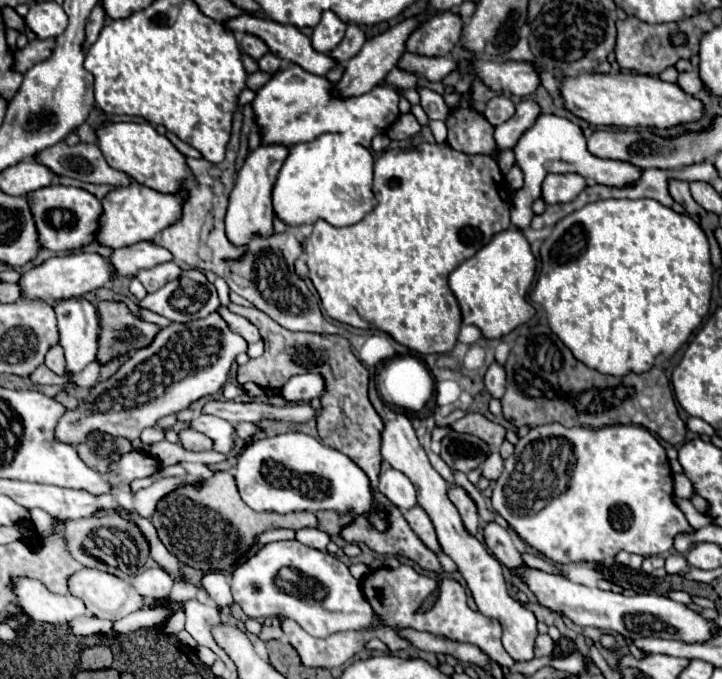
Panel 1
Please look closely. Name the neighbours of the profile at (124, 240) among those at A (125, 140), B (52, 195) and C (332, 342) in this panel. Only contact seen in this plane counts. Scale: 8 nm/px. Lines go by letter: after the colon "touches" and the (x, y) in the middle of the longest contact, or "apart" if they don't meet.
A: touches (159, 190)
B: touches (99, 218)
C: apart

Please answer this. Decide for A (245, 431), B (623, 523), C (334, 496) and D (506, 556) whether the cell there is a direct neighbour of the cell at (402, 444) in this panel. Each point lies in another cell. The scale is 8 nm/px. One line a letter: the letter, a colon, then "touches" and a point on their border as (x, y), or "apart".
A: apart
B: apart
C: apart
D: touches (487, 549)

